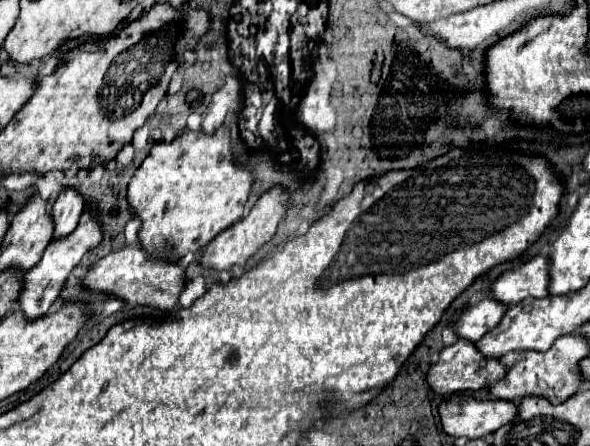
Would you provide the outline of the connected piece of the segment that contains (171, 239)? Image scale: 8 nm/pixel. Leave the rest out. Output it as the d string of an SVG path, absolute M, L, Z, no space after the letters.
M187 129L173 143L153 145L147 159L135 171L127 189L127 201L131 211L141 219L139 245L153 259L179 261L181 257L185 257L187 251L197 251L199 247L205 247L221 231L241 219L251 193L251 175L249 171L243 171L233 163L231 151L227 149L227 139L219 139L219 135L225 133L217 131L209 137L201 131L193 133Z

